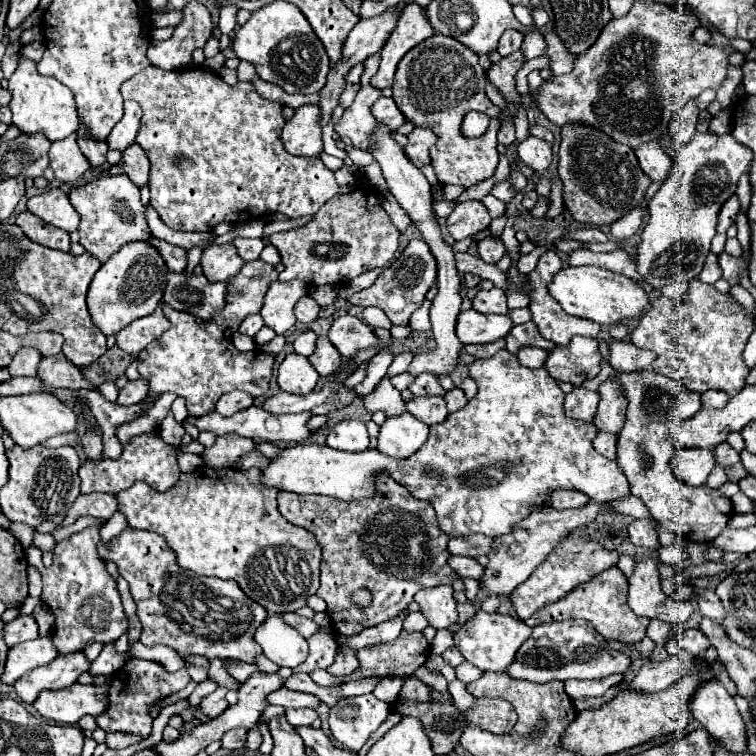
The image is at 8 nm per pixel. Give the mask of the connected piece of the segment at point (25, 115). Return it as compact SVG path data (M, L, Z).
M23 52L17 54L19 66L9 78L9 92L11 92L11 114L13 114L13 124L23 132L23 134L35 134L41 132L45 134L51 142L67 138L69 134L77 132L77 112L75 112L75 102L71 90L57 82L51 76L41 76L37 72L37 62L27 58Z

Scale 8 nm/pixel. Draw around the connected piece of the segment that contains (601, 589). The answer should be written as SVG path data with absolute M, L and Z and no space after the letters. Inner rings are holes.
M611 566L603 572L599 572L597 576L593 576L591 580L579 584L567 596L563 596L559 602L545 604L529 620L525 620L525 624L535 626L535 624L543 624L543 622L549 624L553 620L569 620L569 618L589 620L601 636L605 636L609 640L629 642L629 644L641 642L645 638L645 630L649 626L649 618L637 616L637 614L633 614L633 610L629 610L629 604L627 604L627 576L617 566Z

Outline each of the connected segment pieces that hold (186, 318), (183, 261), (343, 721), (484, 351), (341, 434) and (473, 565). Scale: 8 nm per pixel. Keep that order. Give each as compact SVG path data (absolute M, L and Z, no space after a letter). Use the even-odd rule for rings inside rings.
M161 302L161 306L171 328L159 336L155 348L145 348L137 356L139 374L149 384L149 392L143 402L163 392L173 392L187 400L189 414L201 416L213 412L215 402L231 390L243 390L253 398L263 398L269 392L275 358L261 354L261 350L239 352L231 342L237 322L221 316L213 318L213 322L197 322L197 318L173 310L167 302Z
M149 238L149 242L159 248L161 256L165 256L167 266L169 266L171 272L183 272L187 268L187 250L183 250L179 246L173 246L169 242L157 240L157 238Z
M373 694L349 696L341 698L329 710L329 728L333 738L339 740L343 748L359 752L389 714L391 706Z
M503 339L483 345L467 345L464 347L465 352L477 358L490 358L499 350L506 347L506 341Z
M343 420L335 424L327 436L327 446L345 452L361 452L369 448L369 434L359 420Z
M451 556L449 558L449 566L453 566L453 570L457 570L457 574L461 574L463 578L483 578L485 574L485 566L481 566L477 560L467 558L467 556Z

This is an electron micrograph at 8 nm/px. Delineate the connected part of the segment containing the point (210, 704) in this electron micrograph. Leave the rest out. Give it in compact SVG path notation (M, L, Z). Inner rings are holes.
M217 688L213 694L205 696L205 698L201 700L199 712L205 714L205 716L209 716L209 718L217 718L219 714L223 714L225 708L229 706L227 700L225 700L225 694L227 694L225 688Z

